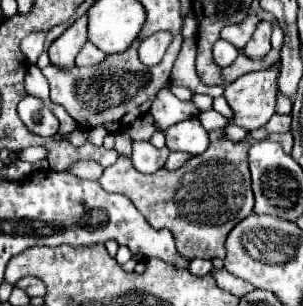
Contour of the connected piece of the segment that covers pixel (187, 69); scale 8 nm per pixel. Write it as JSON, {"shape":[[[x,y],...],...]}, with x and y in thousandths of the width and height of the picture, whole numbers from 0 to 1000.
{"shape":[[[637,124],[604,131],[604,157],[591,176],[591,196],[578,203],[564,268],[578,268],[578,281],[624,288],[637,307],[683,307],[703,320],[736,307],[736,281],[683,281],[657,261],[644,235],[644,131]]]}

